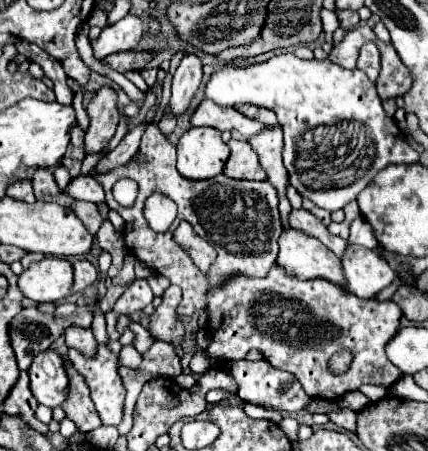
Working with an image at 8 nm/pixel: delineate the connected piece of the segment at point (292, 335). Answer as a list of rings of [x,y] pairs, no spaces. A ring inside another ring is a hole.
[[[273,264],[269,276],[253,278],[233,274],[221,286],[215,286],[207,292],[207,298],[227,298],[227,300],[207,300],[207,326],[209,326],[209,356],[222,360],[244,359],[249,350],[259,350],[263,358],[279,368],[293,372],[303,390],[311,398],[327,398],[335,400],[345,392],[357,390],[361,384],[383,384],[391,386],[401,370],[395,368],[385,356],[385,344],[393,338],[399,328],[401,308],[393,304],[393,300],[361,300],[351,292],[335,286],[329,280],[297,280],[297,276],[285,276],[279,264]],[[349,350],[353,354],[351,368],[343,374],[333,374],[329,370],[329,360],[333,354]]]

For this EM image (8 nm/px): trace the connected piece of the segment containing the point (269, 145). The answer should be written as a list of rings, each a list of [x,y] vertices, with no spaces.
[[[279,124],[267,126],[261,132],[257,132],[257,136],[251,136],[247,142],[257,152],[259,162],[261,162],[263,170],[267,172],[269,182],[279,190],[279,212],[281,212],[283,228],[289,228],[287,214],[291,212],[291,204],[285,198],[287,170],[285,170],[283,156],[281,156],[281,148],[283,148],[283,132],[281,132],[281,126]]]

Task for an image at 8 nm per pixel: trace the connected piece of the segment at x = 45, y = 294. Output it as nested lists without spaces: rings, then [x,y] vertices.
[[[45,256],[19,276],[19,288],[35,302],[61,302],[71,296],[73,266],[65,258]]]

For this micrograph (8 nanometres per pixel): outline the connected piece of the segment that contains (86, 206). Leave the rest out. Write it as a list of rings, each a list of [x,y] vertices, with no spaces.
[[[75,200],[73,206],[71,206],[71,210],[77,212],[77,216],[85,222],[85,226],[89,228],[89,232],[93,232],[93,236],[95,236],[97,230],[99,230],[99,226],[101,226],[101,222],[103,222],[103,218],[97,212],[97,206],[89,204],[89,202],[83,202],[83,200],[81,202]]]

